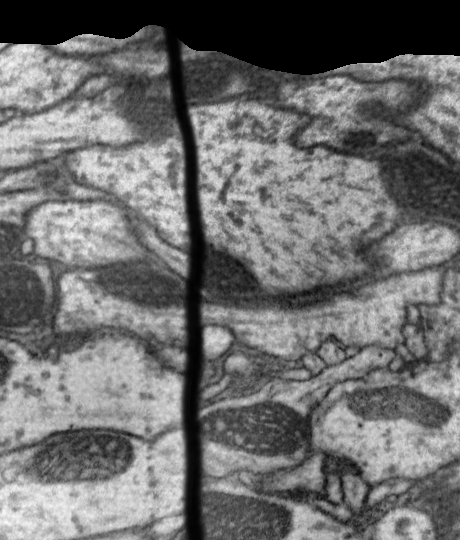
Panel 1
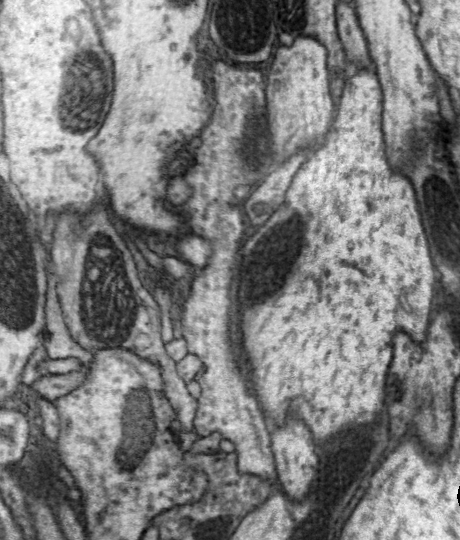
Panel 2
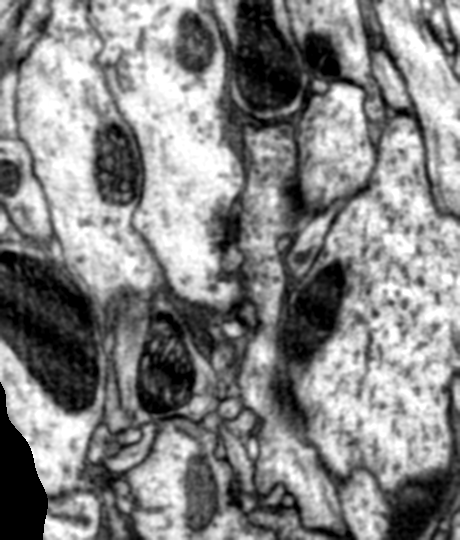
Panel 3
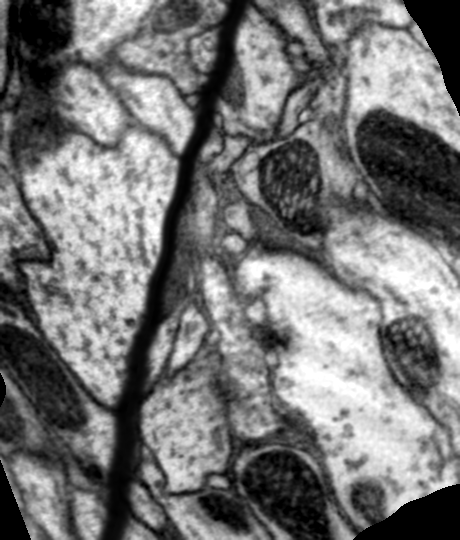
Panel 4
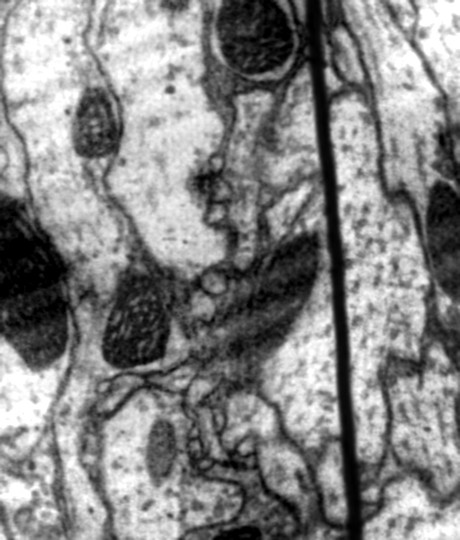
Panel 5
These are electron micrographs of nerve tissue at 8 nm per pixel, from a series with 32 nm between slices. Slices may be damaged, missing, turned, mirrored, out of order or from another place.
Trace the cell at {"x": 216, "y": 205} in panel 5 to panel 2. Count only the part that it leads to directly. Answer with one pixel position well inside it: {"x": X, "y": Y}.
{"x": 179, "y": 192}

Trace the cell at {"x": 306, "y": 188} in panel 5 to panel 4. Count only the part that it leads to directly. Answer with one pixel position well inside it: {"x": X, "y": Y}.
{"x": 193, "y": 326}

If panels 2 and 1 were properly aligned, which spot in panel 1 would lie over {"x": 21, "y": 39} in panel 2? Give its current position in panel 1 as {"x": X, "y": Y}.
{"x": 22, "y": 524}

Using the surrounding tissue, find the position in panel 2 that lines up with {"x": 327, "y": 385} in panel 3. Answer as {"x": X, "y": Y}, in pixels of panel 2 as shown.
{"x": 273, "y": 341}

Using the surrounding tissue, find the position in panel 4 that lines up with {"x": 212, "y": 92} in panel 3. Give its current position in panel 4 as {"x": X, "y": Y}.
{"x": 337, "y": 459}

